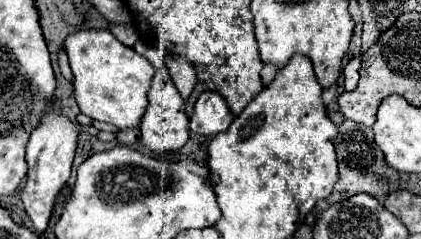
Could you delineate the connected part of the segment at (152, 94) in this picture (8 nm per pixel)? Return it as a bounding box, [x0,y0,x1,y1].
[135,41,189,153]

